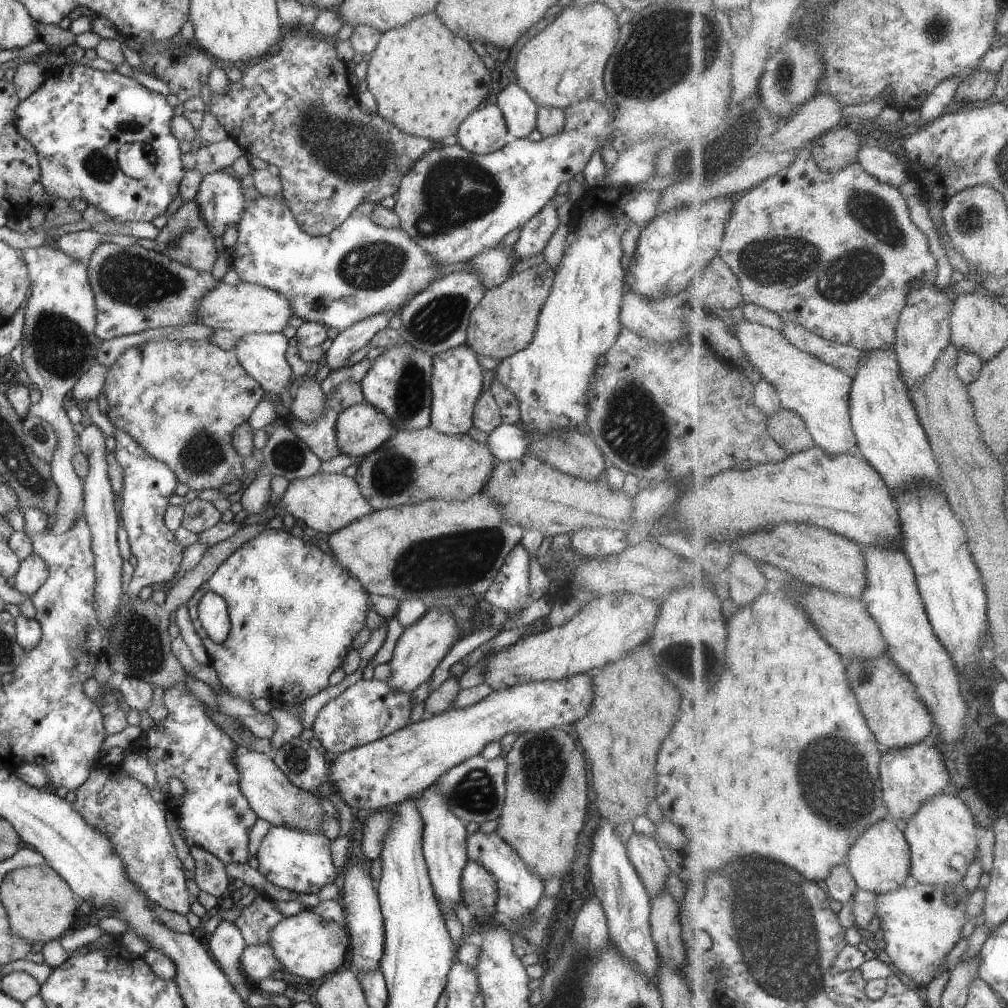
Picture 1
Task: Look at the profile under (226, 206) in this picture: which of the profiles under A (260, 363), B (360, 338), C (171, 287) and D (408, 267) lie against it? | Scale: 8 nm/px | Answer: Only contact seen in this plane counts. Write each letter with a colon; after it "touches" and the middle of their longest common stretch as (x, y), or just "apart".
A: apart
B: apart
C: apart
D: touches (240, 213)

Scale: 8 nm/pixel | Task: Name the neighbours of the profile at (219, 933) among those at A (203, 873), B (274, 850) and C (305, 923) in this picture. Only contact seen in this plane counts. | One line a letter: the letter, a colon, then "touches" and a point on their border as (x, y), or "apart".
A: apart
B: apart
C: apart

